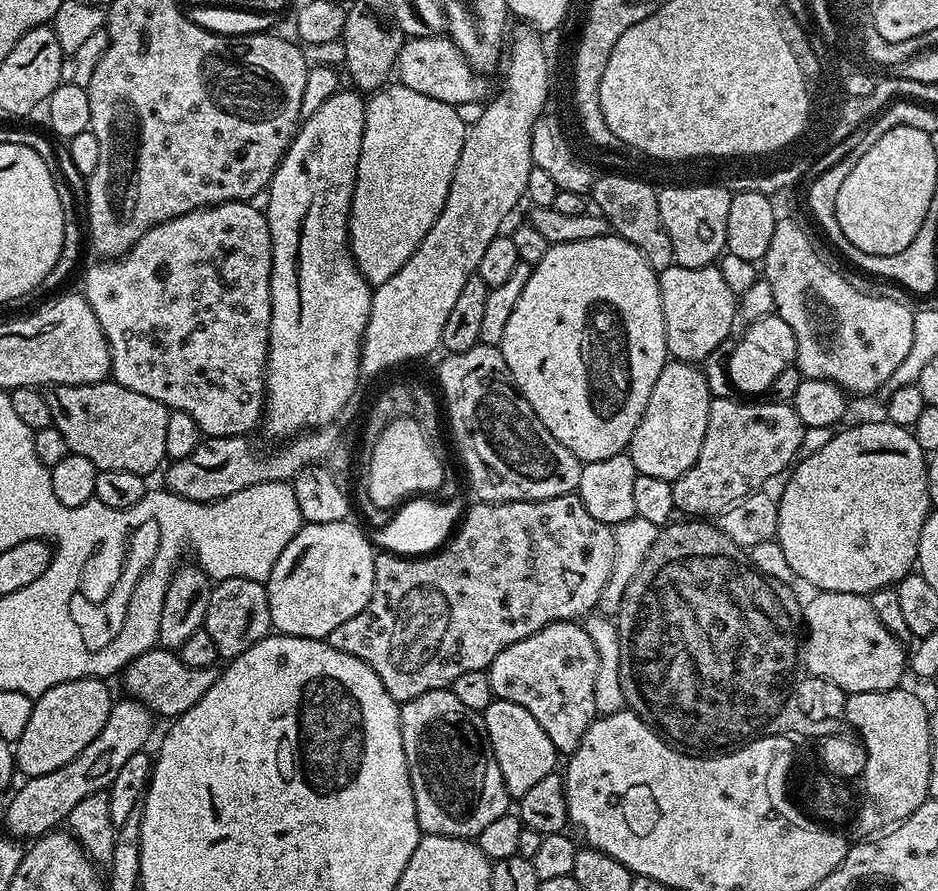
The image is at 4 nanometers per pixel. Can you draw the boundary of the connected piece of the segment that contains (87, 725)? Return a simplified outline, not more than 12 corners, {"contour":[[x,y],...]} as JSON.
{"contour":[[100,678],[35,697],[14,744],[21,777],[66,766],[98,738],[114,696]]}

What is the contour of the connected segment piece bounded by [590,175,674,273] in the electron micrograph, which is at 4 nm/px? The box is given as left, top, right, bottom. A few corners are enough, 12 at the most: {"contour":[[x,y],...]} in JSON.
{"contour":[[600,176],[590,200],[659,273],[673,267],[657,189]]}

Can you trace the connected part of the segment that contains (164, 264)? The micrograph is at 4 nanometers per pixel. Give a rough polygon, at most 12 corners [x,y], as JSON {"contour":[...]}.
{"contour":[[231,200],[92,264],[111,379],[205,437],[264,414],[272,243]]}

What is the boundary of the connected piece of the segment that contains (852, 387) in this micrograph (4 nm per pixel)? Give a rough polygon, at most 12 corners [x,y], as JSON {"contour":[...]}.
{"contour":[[797,220],[763,279],[801,377],[853,397],[907,357],[913,309],[855,288]]}

